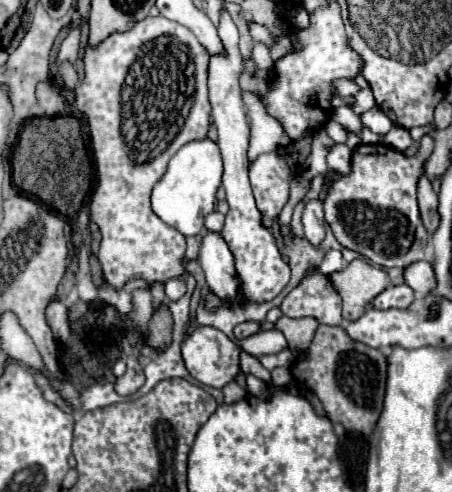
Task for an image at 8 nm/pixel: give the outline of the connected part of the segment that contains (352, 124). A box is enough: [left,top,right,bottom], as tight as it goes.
[336,106,362,136]

